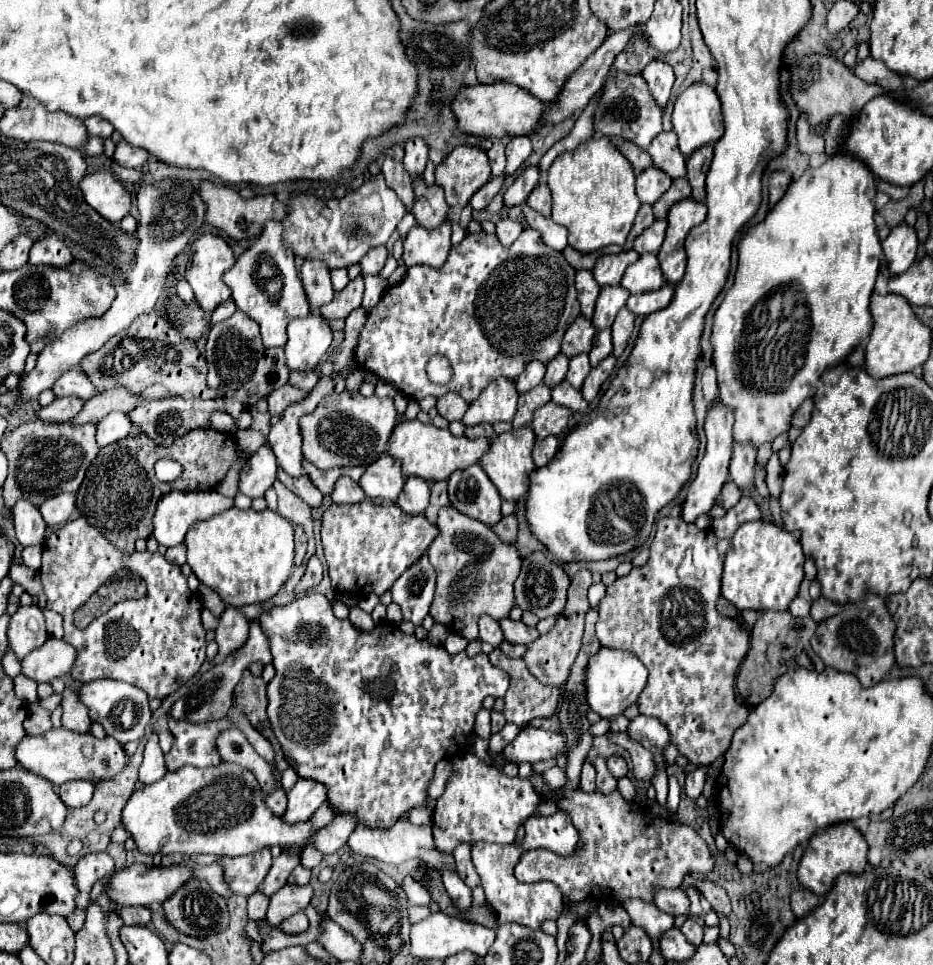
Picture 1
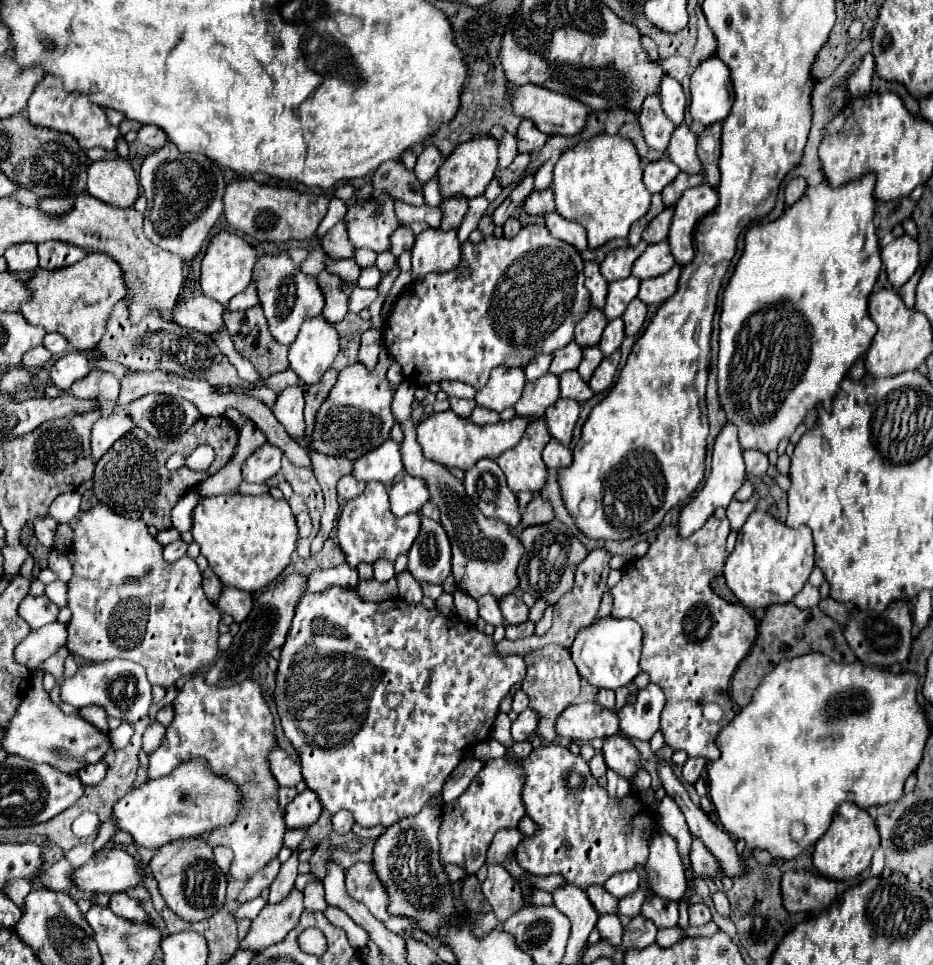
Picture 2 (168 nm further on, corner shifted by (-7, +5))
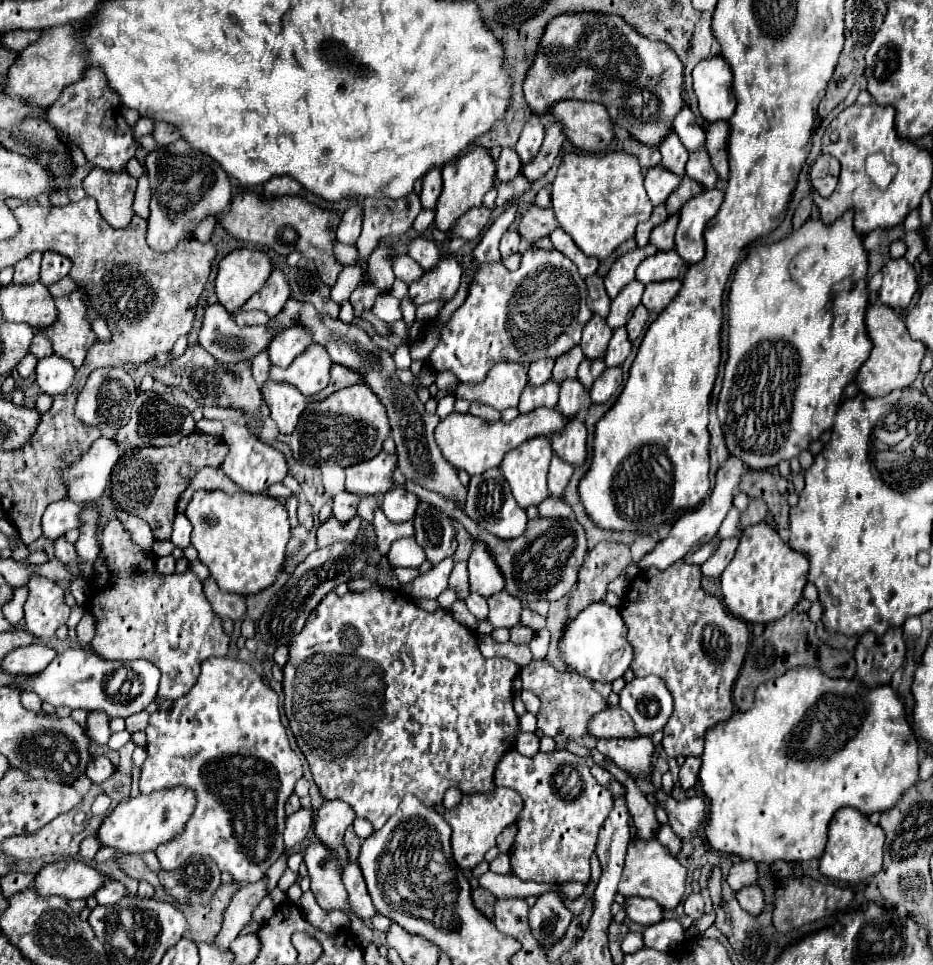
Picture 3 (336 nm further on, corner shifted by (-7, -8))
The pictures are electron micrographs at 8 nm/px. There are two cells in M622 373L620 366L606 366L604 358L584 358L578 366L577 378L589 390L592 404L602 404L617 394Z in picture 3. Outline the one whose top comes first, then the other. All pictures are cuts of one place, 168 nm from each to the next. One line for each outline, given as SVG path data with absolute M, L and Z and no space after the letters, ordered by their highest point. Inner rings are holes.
M584 358L577 370L578 381L582 382L582 385L586 389L591 389L594 381L602 375L602 372L606 370L606 364L604 358L601 359L588 359Z
M620 366L606 367L606 370L589 389L592 404L606 403L614 394L617 394L617 389L623 379L622 373Z

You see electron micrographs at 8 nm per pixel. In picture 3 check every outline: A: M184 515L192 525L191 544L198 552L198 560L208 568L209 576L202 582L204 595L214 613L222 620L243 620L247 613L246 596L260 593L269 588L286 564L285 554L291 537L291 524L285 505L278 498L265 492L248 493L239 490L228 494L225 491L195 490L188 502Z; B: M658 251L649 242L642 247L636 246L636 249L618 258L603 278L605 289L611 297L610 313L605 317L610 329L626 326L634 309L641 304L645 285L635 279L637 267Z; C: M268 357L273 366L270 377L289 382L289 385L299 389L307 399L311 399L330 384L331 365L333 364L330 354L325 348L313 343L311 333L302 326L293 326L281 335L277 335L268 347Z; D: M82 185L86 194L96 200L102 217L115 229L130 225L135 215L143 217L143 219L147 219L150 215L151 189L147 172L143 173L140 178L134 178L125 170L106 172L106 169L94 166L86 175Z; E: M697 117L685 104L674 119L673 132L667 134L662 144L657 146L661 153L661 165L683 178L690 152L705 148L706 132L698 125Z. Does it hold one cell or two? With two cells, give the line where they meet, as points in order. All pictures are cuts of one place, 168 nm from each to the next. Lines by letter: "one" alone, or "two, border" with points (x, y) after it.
A: two, border (208, 576), (220, 588), (242, 594), (245, 597)
B: two, border (634, 277), (622, 289), (611, 300)
C: two, border (312, 343), (287, 366), (283, 368), (273, 366)
D: two, border (137, 178), (132, 203), (135, 214)
E: two, border (673, 131), (681, 142), (689, 152)

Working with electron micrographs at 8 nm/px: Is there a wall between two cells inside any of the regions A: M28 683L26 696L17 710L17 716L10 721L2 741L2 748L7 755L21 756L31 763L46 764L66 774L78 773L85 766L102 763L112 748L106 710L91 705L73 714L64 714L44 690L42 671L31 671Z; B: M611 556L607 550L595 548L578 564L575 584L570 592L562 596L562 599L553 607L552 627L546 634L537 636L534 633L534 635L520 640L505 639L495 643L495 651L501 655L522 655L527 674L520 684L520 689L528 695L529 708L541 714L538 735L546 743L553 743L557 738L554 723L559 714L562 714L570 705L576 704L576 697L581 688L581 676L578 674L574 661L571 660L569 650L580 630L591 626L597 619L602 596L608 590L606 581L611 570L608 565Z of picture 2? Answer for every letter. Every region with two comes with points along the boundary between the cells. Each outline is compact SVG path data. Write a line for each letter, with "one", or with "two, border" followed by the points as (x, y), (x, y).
A: two, border (77, 711), (84, 719), (108, 733)
B: two, border (568, 651), (556, 644), (548, 644), (533, 652), (525, 652), (522, 655)

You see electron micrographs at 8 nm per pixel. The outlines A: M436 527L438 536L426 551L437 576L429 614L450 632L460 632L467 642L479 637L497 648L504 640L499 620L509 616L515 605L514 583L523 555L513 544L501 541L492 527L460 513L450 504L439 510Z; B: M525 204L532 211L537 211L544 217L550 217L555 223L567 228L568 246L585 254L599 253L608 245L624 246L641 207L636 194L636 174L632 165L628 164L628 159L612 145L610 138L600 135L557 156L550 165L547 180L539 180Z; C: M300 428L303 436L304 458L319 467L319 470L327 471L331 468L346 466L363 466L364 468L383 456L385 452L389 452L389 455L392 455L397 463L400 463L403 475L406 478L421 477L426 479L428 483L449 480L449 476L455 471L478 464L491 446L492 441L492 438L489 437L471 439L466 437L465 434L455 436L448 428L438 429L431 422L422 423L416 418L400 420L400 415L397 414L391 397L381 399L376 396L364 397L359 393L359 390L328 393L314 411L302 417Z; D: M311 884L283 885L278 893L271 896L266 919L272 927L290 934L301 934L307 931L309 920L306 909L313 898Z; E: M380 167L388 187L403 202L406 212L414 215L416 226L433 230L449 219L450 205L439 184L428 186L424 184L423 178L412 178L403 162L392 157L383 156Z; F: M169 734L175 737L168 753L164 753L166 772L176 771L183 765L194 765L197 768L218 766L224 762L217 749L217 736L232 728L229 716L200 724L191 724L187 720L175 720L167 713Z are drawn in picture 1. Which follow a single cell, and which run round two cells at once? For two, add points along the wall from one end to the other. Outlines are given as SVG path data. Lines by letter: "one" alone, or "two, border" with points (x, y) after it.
A: two, border (498, 622), (492, 616), (485, 613), (482, 614), (477, 620), (478, 636)
B: two, border (546, 180), (546, 185), (551, 195), (550, 216)
C: two, border (400, 420), (393, 427), (387, 440), (388, 451)
D: two, border (304, 910), (299, 910), (288, 916), (278, 927)
E: two, border (414, 178), (413, 190), (415, 200), (411, 211)
F: one

